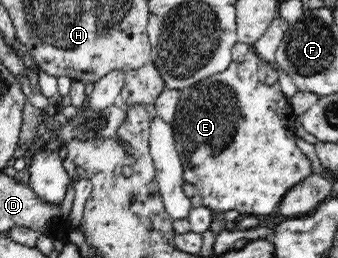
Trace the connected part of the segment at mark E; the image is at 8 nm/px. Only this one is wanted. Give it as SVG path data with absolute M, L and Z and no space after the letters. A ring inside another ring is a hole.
M255 52L245 54L244 58L239 62L231 62L225 71L213 74L209 78L205 78L189 88L180 91L179 105L177 106L176 118L171 123L174 128L174 136L176 148L183 164L183 176L186 182L193 184L196 188L196 194L202 198L202 204L211 211L219 211L226 213L230 210L236 210L240 216L252 215L270 215L277 210L277 204L281 202L283 194L289 187L295 186L305 177L311 174L311 162L307 156L299 150L296 144L297 136L300 133L298 126L298 118L294 116L290 100L281 91L278 80L278 70L272 68L269 62L259 58Z

